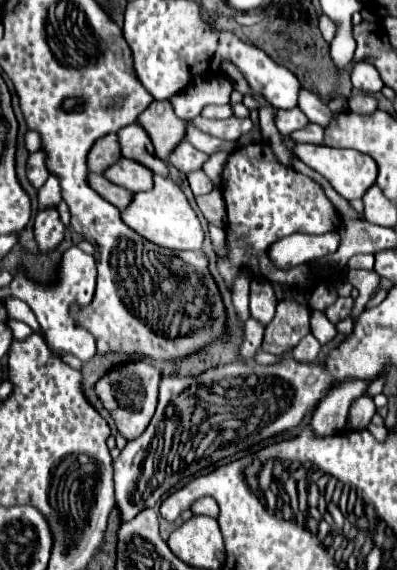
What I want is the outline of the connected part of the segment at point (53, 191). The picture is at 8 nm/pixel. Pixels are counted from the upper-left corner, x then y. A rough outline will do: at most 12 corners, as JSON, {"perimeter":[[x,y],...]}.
{"perimeter":[[51,175],[39,191],[39,211],[57,207],[61,189]]}

